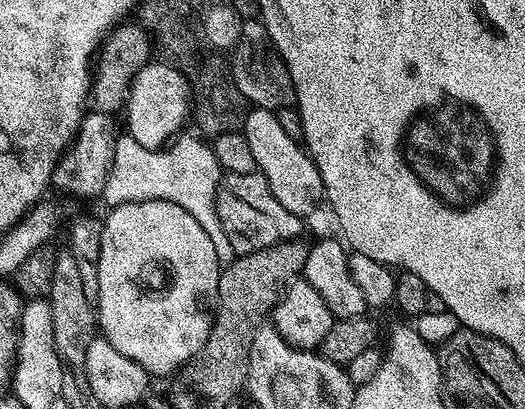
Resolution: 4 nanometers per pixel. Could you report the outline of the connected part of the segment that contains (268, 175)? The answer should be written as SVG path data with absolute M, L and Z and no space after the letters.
M263 107L248 110L247 120L242 129L245 141L249 141L249 149L253 153L253 161L259 174L269 181L269 189L273 189L273 197L289 209L289 213L300 217L308 217L325 199L321 173L317 165L297 140L293 140L281 129L275 112L266 111Z

